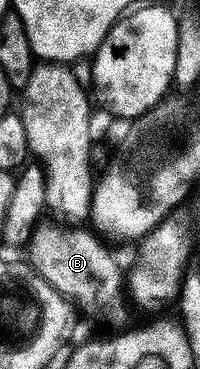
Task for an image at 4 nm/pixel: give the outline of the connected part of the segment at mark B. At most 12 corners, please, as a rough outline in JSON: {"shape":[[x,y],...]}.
{"shape":[[44,217],[27,262],[88,313],[118,304],[124,275],[89,228]]}

